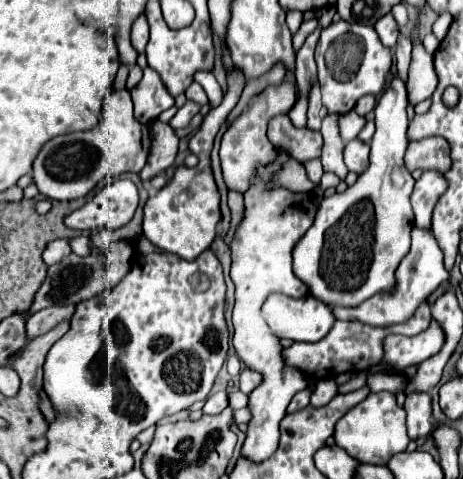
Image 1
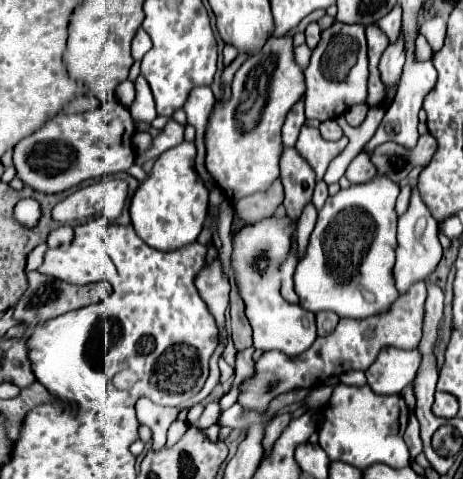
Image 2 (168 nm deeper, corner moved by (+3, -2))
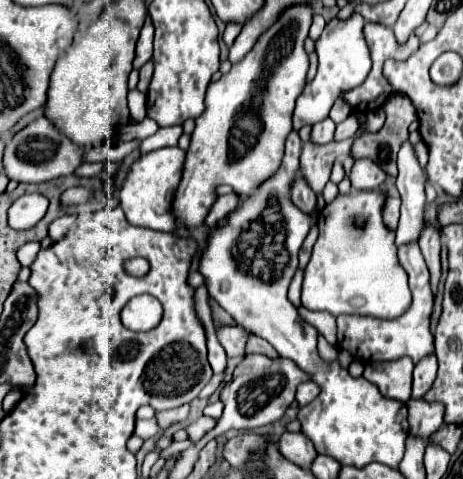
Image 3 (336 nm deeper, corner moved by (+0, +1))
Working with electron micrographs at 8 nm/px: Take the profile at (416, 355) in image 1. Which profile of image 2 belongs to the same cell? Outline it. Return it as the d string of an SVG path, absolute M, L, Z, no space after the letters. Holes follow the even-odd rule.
M385 347L379 351L373 365L365 371L367 383L375 393L381 395L395 395L411 383L417 375L421 365L421 351L419 349L397 349Z

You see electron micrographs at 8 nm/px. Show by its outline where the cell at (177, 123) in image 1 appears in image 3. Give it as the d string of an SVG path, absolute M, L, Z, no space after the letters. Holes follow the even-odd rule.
M170 126L170 128L160 128L156 134L152 134L150 138L142 140L140 144L140 152L152 152L164 146L176 146L178 138L182 136L182 126Z

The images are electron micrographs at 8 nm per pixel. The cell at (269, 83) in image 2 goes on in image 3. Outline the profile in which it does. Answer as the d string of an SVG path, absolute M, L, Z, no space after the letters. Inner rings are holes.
M312 4L288 6L228 74L210 82L206 92L208 110L196 118L182 180L172 202L172 214L186 228L204 224L216 202L218 186L230 184L238 196L246 196L280 166L286 136L292 132L294 102L306 86L308 54L304 40L312 16Z

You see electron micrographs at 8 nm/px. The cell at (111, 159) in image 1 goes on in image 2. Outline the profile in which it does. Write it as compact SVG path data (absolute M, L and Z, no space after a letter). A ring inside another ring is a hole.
M113 101L113 115L101 105L95 111L53 117L39 133L29 135L15 145L13 163L19 179L35 191L61 193L81 181L127 171L135 165L133 149L123 147L127 121L131 121L131 115L119 101Z

